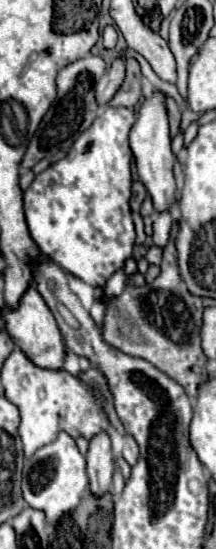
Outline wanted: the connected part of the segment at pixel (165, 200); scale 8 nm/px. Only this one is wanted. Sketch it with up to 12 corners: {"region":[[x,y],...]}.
{"region":[[167,95],[143,99],[131,127],[139,179],[157,211],[175,201]]}

